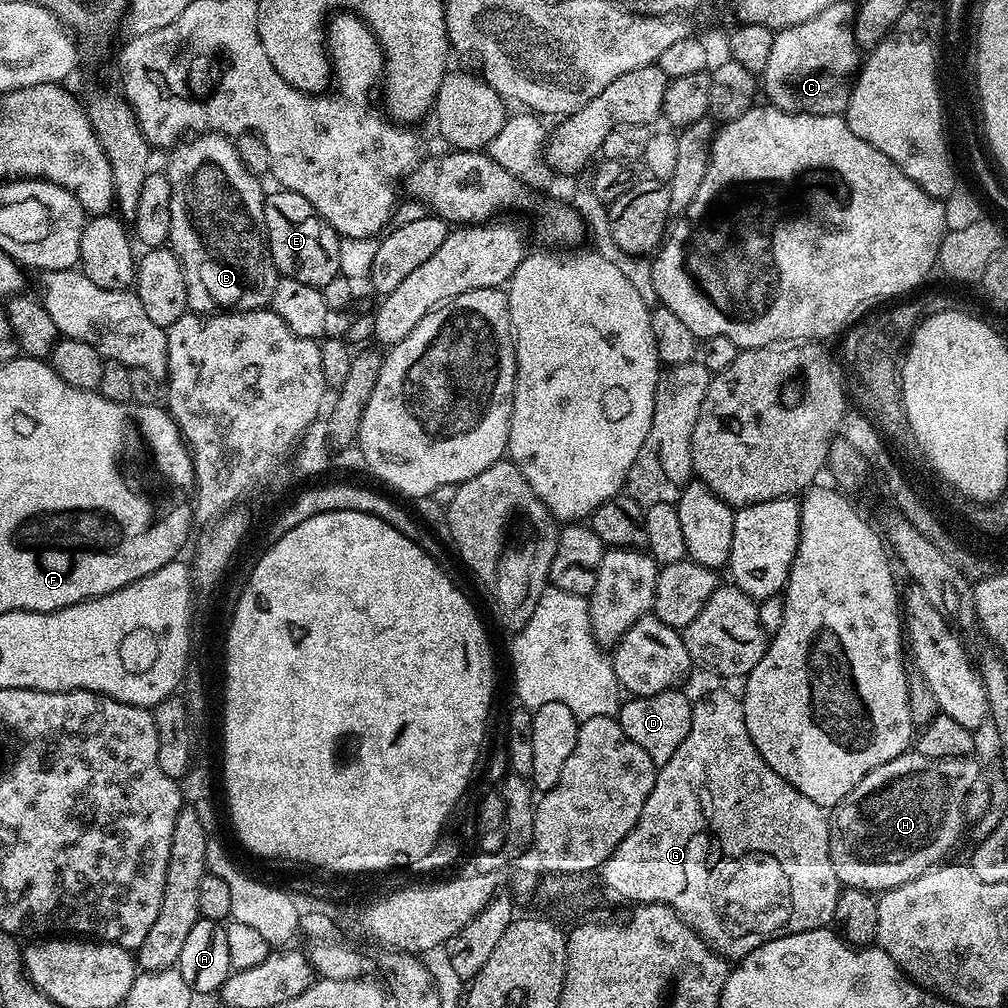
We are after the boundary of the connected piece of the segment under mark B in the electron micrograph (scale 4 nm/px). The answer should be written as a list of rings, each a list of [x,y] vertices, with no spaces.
[[[201,132],[191,137],[192,144],[182,142],[171,149],[172,157],[168,160],[166,175],[170,182],[170,234],[168,244],[173,252],[180,259],[180,265],[186,278],[186,290],[188,291],[188,306],[196,314],[212,314],[217,310],[235,310],[245,312],[255,308],[267,308],[272,303],[274,286],[278,279],[276,267],[272,264],[272,255],[268,249],[268,236],[264,232],[264,198],[265,189],[260,189],[261,181],[244,168],[243,162],[239,157],[235,143],[229,137],[219,132]]]

